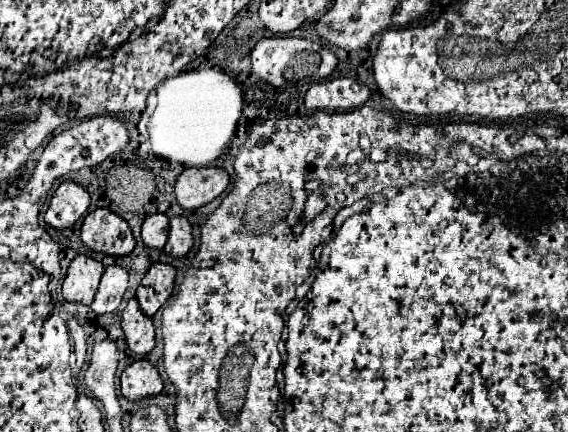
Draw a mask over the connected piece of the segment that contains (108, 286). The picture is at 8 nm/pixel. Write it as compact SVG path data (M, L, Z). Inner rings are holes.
M107 266L103 272L99 290L95 294L95 300L91 302L91 310L95 314L113 312L127 290L127 280L129 280L129 274L121 266Z

